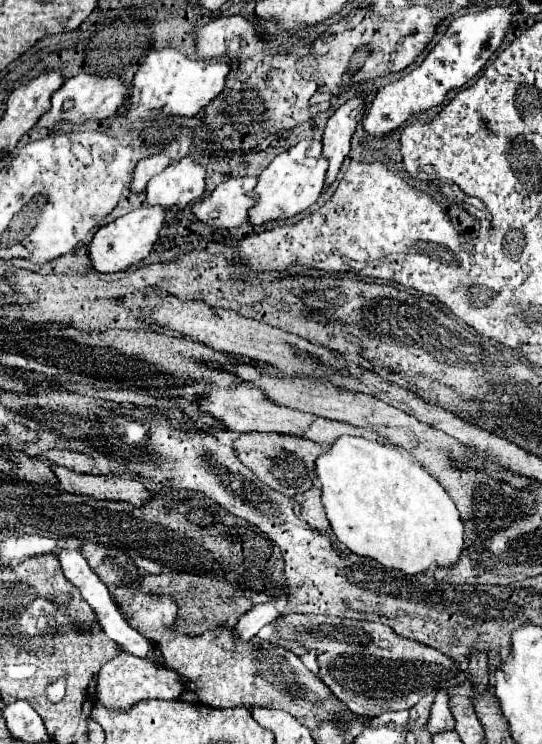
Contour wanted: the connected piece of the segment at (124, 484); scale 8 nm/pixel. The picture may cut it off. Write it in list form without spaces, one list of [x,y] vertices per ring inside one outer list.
[[[53,467],[61,487],[73,495],[89,495],[101,501],[125,501],[135,507],[147,505],[151,493],[135,479],[105,477],[105,475],[81,475],[63,467]]]

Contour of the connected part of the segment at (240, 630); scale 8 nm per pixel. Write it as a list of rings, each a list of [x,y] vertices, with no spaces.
[[[271,603],[257,605],[239,619],[239,623],[235,625],[235,635],[239,637],[239,641],[249,641],[251,637],[255,637],[259,633],[259,629],[263,625],[271,623],[277,615],[279,615],[279,611]]]

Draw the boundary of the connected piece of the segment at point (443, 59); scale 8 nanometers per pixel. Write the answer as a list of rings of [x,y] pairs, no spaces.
[[[505,5],[457,17],[443,35],[443,39],[433,47],[433,51],[425,57],[425,61],[419,67],[415,67],[403,79],[379,89],[363,119],[363,129],[371,137],[385,137],[397,131],[403,123],[411,121],[413,117],[441,105],[449,91],[463,87],[485,67],[485,63],[497,51],[505,33],[509,31],[511,17],[513,9]]]

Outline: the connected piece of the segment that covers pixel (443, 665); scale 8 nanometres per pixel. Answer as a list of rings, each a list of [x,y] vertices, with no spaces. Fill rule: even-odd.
[[[289,613],[275,621],[275,633],[317,653],[321,681],[355,715],[379,717],[387,711],[411,709],[423,695],[437,689],[447,691],[467,681],[455,659],[429,645],[405,639],[383,623]]]

